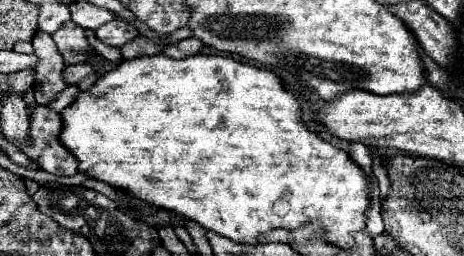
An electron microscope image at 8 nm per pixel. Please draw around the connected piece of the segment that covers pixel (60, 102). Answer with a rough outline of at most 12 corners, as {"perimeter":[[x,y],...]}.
{"perimeter":[[68,85],[50,103],[60,113],[64,107],[74,103],[80,91],[78,85]]}

